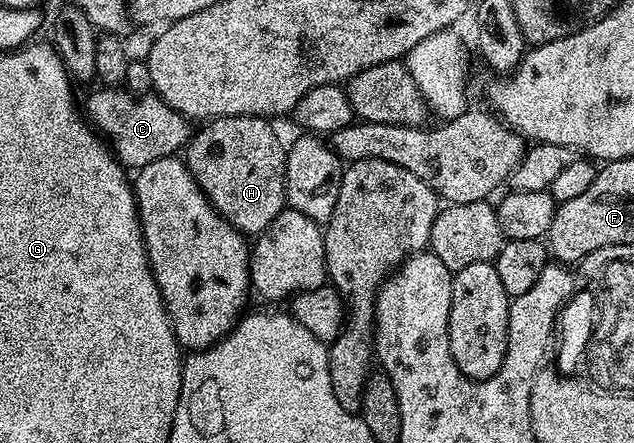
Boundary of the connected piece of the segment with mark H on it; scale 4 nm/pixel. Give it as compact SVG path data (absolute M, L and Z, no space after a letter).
M237 114L231 118L216 118L205 123L203 130L195 129L189 142L184 147L184 161L186 167L190 170L190 175L198 181L198 186L204 193L206 199L214 205L214 211L221 214L243 234L243 236L257 236L263 230L268 228L268 224L272 224L272 220L276 220L278 213L287 205L286 201L286 152L287 147L282 146L282 142L278 139L278 134L273 130L271 123L264 118L255 118L253 114Z

